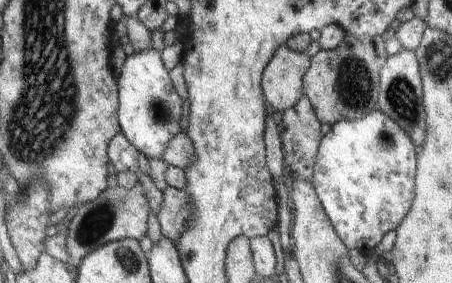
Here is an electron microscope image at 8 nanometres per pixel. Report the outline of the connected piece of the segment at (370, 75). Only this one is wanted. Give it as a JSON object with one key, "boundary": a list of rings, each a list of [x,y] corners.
{"boundary":[[[346,34],[344,41],[336,49],[318,51],[310,58],[310,67],[303,77],[303,93],[310,100],[322,123],[328,123],[331,126],[342,120],[356,121],[356,119],[366,117],[371,111],[379,110],[379,73],[388,59],[384,42],[382,36],[354,37],[352,34]]]}

